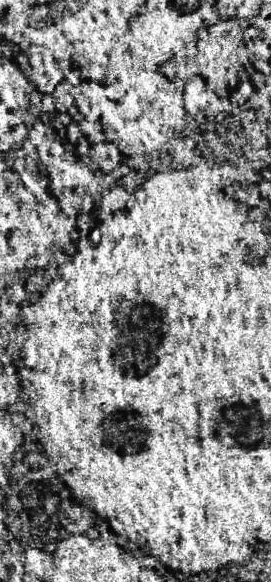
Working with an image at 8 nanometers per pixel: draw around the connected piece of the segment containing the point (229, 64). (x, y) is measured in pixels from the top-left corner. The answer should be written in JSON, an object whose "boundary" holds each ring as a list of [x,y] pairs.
{"boundary":[[[224,19],[224,21],[200,28],[197,35],[194,59],[198,63],[200,77],[204,77],[204,81],[208,81],[208,87],[214,91],[214,95],[228,97],[230,91],[236,87],[242,67],[246,63],[246,47],[244,47],[244,39],[242,39],[242,29],[236,21]]]}

